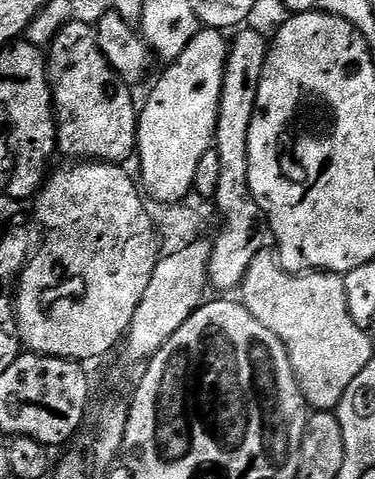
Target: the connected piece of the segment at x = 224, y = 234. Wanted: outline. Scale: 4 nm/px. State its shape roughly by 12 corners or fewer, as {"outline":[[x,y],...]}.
{"outline":[[268,37],[230,41],[213,145],[210,287],[242,285],[269,236],[249,186],[249,126]]}

